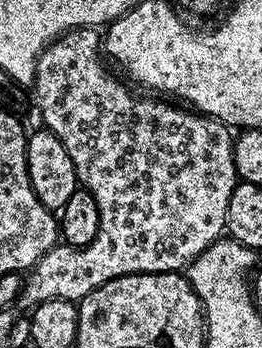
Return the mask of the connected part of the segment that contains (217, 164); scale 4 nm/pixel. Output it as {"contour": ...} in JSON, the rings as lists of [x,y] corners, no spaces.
{"contour":[[[79,27],[75,31],[62,35],[60,39],[54,39],[37,58],[37,68],[35,69],[31,90],[33,90],[34,97],[37,98],[37,107],[41,110],[41,119],[45,122],[42,124],[52,135],[59,137],[59,141],[63,141],[63,149],[67,149],[67,153],[71,157],[71,165],[75,165],[78,184],[88,191],[91,197],[95,197],[95,205],[99,209],[99,233],[95,233],[95,241],[91,241],[87,246],[70,250],[68,252],[70,255],[50,253],[42,257],[24,276],[21,284],[21,294],[17,296],[16,306],[18,308],[32,309],[48,299],[79,301],[83,297],[87,297],[87,293],[99,289],[99,285],[124,275],[154,275],[164,271],[184,272],[189,264],[199,257],[199,253],[208,249],[216,239],[222,238],[223,232],[226,230],[227,204],[231,202],[231,193],[239,182],[237,166],[235,165],[235,153],[233,152],[234,132],[217,119],[212,119],[210,115],[202,115],[188,106],[178,105],[168,98],[154,97],[149,93],[133,96],[132,89],[134,90],[134,88],[124,78],[121,78],[122,80],[116,79],[105,68],[104,62],[106,63],[103,58],[102,36],[91,27]]]}

